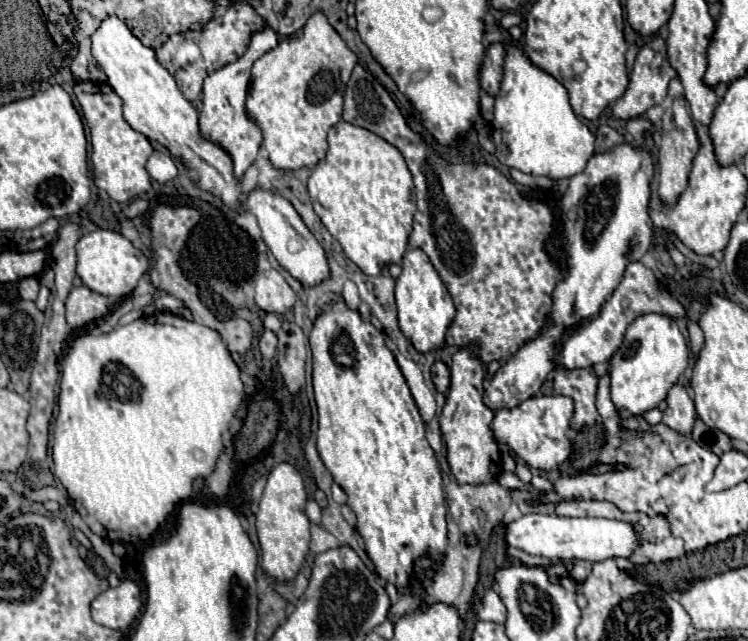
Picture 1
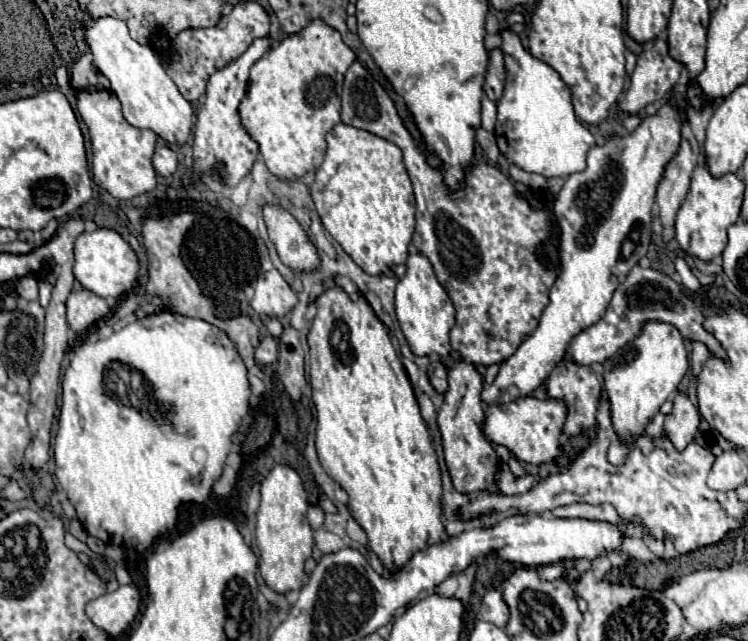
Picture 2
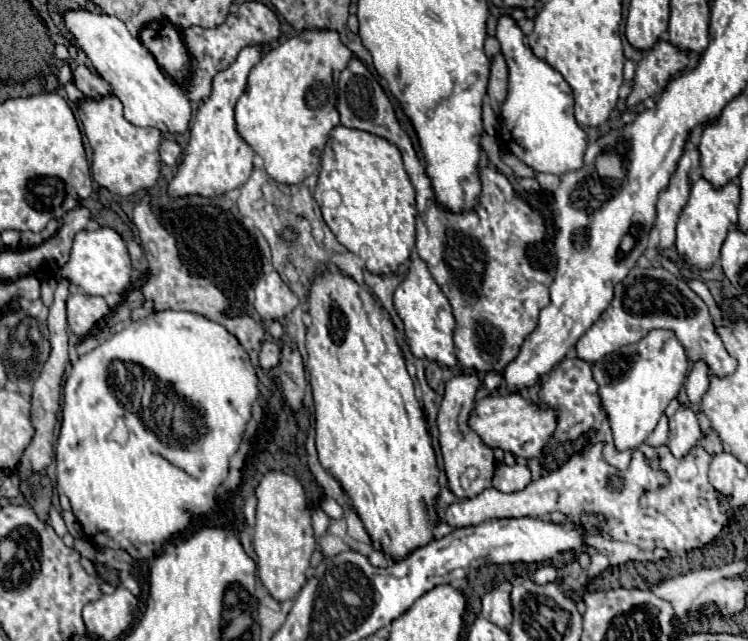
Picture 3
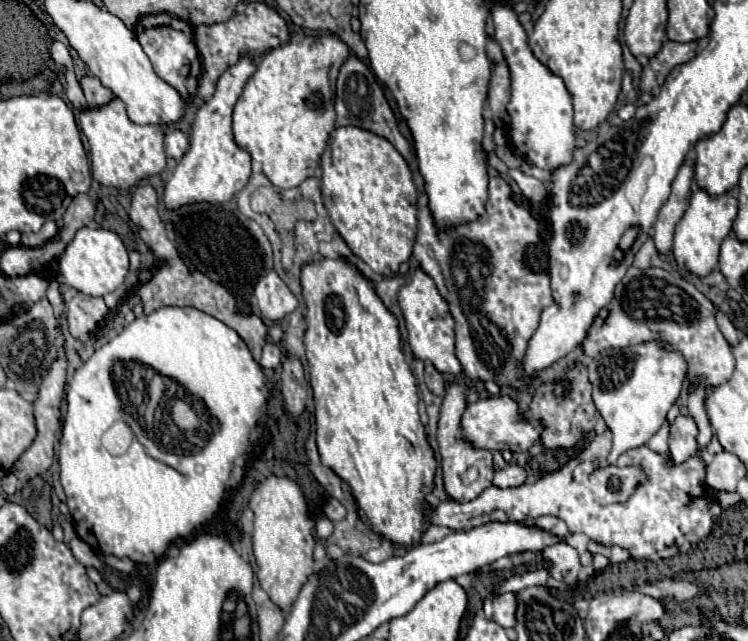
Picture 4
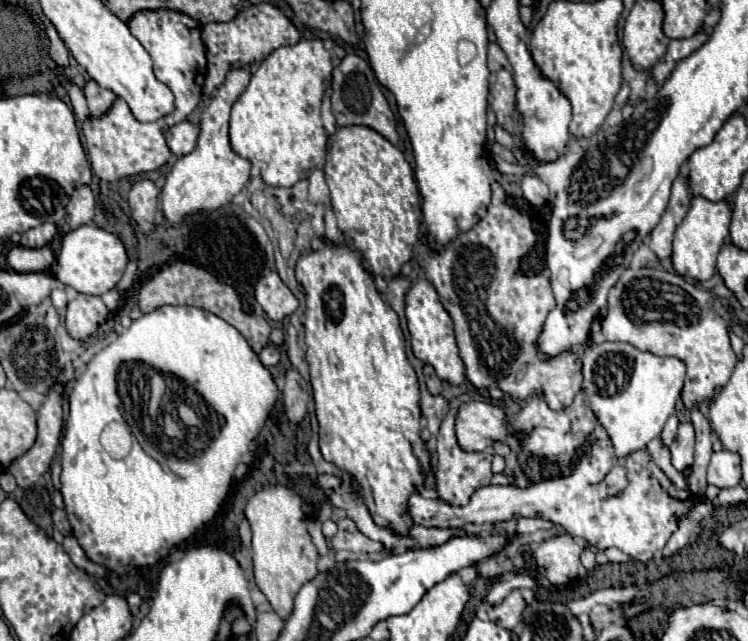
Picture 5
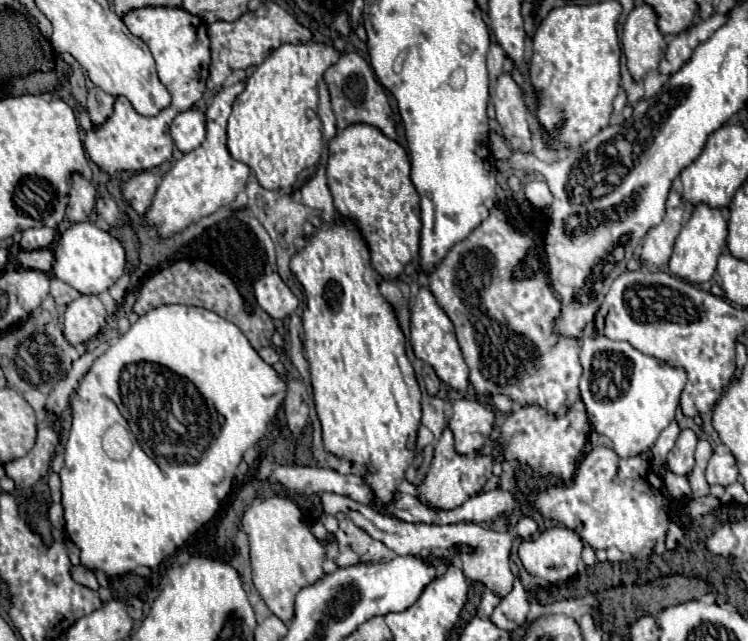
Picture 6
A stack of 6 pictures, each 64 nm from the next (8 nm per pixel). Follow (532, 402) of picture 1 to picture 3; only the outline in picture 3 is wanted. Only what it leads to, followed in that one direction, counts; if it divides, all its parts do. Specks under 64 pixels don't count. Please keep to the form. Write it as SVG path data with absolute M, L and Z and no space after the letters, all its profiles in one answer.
M518 394L488 396L476 402L474 410L470 412L468 426L490 448L502 448L520 458L538 458L542 456L542 448L548 444L556 428L556 410L544 410L538 404L530 404Z

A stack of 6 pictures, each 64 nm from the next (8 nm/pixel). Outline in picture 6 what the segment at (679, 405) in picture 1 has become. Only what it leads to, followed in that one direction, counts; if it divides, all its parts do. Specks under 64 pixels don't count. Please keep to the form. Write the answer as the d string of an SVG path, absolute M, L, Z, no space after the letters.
M682 430L676 446L670 450L666 464L668 470L678 476L688 476L694 468L694 450L696 450L696 434L692 430Z

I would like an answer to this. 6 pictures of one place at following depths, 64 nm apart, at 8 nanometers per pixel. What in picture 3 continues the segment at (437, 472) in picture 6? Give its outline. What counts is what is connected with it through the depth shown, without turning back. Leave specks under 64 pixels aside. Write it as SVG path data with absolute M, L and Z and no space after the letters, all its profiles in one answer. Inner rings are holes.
M458 374L450 382L446 382L446 394L438 410L438 438L440 438L440 448L442 448L442 458L444 458L444 470L448 476L448 488L452 494L460 500L464 498L474 498L482 490L492 486L492 476L496 470L494 454L492 448L482 444L482 440L468 428L468 416L474 408L474 396L478 392L478 378L474 374ZM476 466L478 468L478 478L470 482L468 488L462 488L462 474L466 468Z

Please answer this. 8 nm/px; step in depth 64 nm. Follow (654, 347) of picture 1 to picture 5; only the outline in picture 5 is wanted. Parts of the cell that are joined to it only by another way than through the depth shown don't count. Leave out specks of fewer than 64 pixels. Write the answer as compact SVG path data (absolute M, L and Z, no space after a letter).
M602 342L586 346L582 364L582 388L594 416L608 432L618 458L644 450L650 440L660 436L666 420L674 414L676 400L684 386L686 366L682 360L652 356L626 342Z

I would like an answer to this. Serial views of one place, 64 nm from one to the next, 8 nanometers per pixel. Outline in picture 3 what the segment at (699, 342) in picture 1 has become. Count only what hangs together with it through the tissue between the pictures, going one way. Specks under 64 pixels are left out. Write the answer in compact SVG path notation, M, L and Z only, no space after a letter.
M696 362L692 366L688 382L686 382L688 400L690 400L690 406L694 408L694 412L698 412L702 396L708 390L708 384L710 384L710 380L708 380L708 368L706 368L706 364L704 362Z

